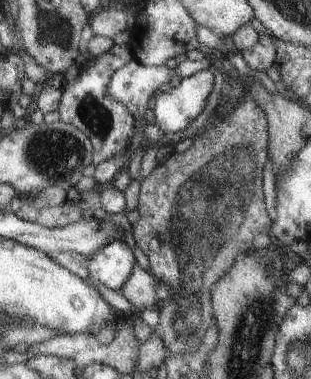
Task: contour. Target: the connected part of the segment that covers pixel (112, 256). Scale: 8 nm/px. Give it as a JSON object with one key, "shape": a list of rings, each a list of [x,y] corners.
{"shape":[[[123,239],[110,242],[88,264],[88,284],[100,284],[113,291],[122,290],[137,267],[132,247]]]}

